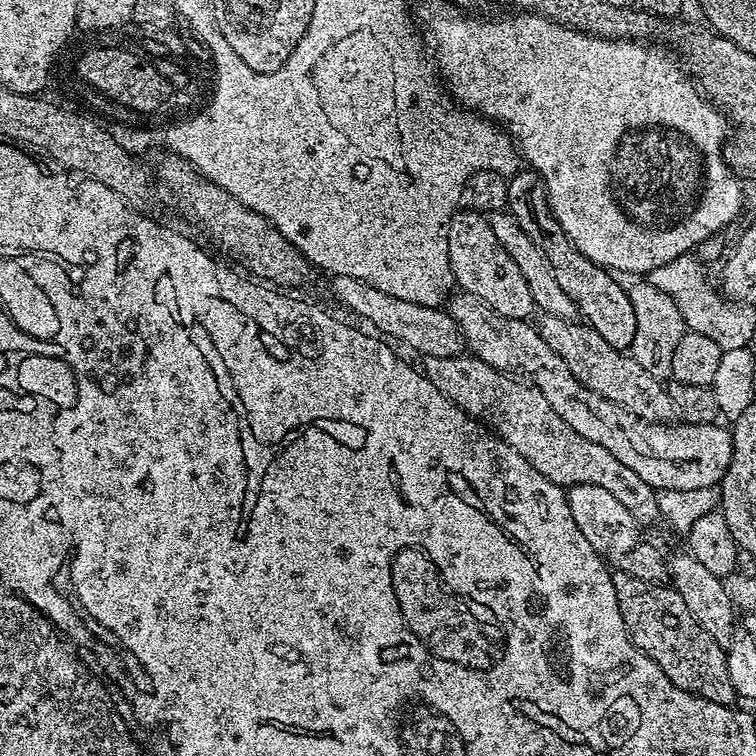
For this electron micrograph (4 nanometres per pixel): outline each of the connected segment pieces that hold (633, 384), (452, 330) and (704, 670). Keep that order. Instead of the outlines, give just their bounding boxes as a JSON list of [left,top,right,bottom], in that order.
[[538,314,681,422],[331,274,465,357],[612,571,737,706]]

